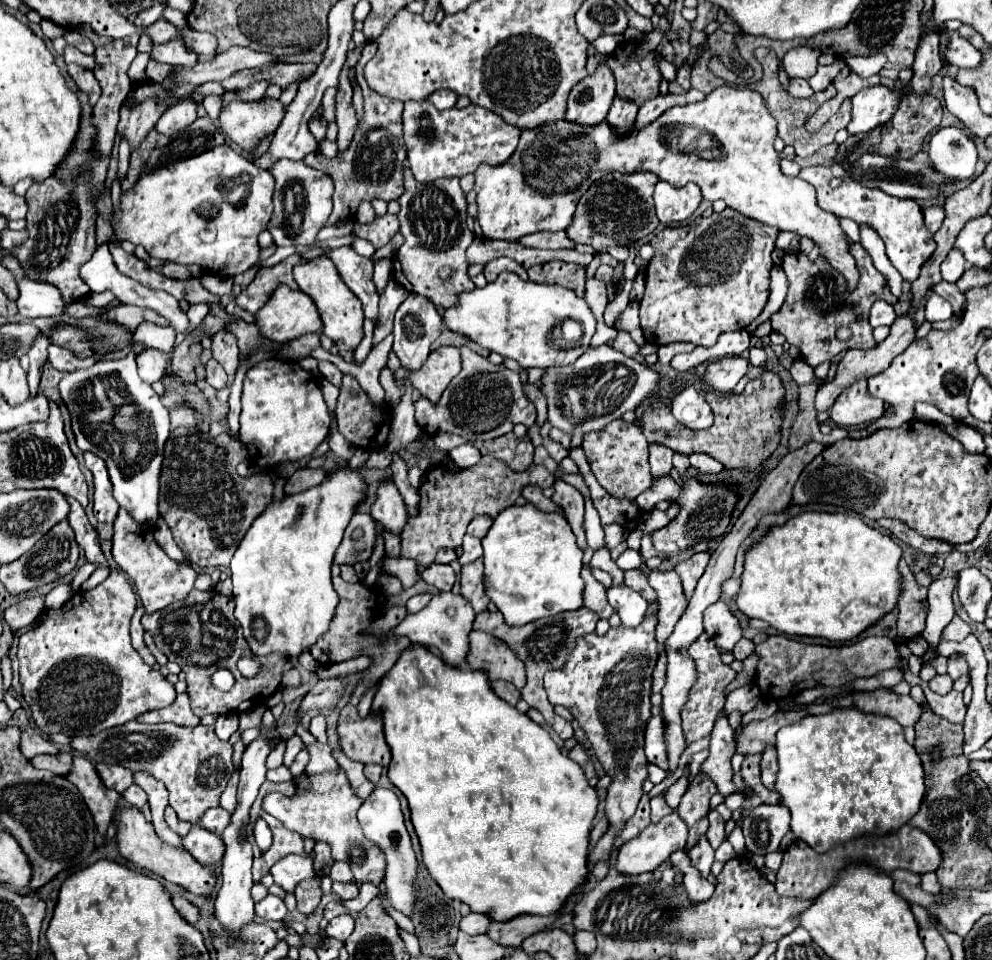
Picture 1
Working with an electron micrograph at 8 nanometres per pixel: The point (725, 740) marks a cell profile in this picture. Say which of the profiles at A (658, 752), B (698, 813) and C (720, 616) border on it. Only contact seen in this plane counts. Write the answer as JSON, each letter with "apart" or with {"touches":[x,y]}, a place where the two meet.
{"A":"apart","B":{"touches":[710,779]},"C":"apart"}

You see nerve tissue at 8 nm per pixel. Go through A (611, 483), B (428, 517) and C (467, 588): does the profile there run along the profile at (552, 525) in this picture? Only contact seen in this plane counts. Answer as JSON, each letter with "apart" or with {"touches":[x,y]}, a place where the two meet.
{"A":"apart","B":{"touches":[503,510]},"C":{"touches":[483,580]}}

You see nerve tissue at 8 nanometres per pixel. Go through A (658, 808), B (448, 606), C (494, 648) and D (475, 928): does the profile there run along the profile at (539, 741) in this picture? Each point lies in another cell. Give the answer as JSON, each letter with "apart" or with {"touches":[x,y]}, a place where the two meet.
{"A":"apart","B":{"touches":[446,662]},"C":{"touches":[478,669]},"D":{"touches":[483,912]}}

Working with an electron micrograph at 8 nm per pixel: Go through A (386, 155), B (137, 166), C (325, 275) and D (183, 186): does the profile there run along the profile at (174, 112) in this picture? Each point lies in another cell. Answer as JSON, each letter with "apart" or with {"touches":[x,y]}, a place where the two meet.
{"A":"apart","B":{"touches":[168,136]},"C":"apart","D":"apart"}

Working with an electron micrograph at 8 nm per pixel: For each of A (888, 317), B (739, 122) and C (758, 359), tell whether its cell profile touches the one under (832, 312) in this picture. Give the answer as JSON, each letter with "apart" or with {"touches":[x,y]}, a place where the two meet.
{"A":{"touches":[873,304]},"B":{"touches":[841,272]},"C":"apart"}

